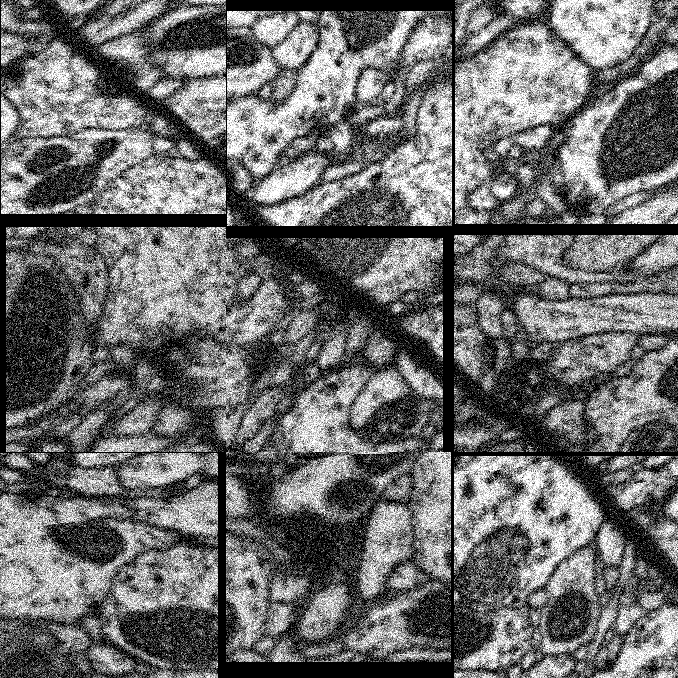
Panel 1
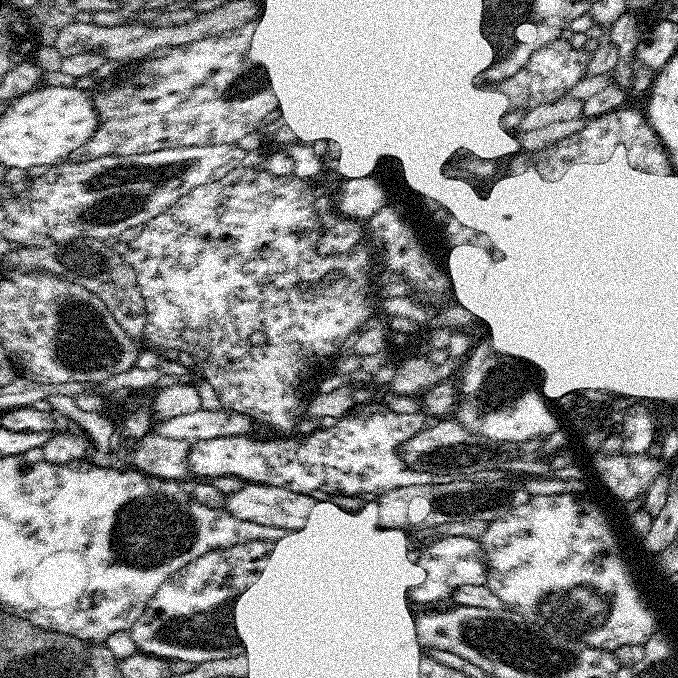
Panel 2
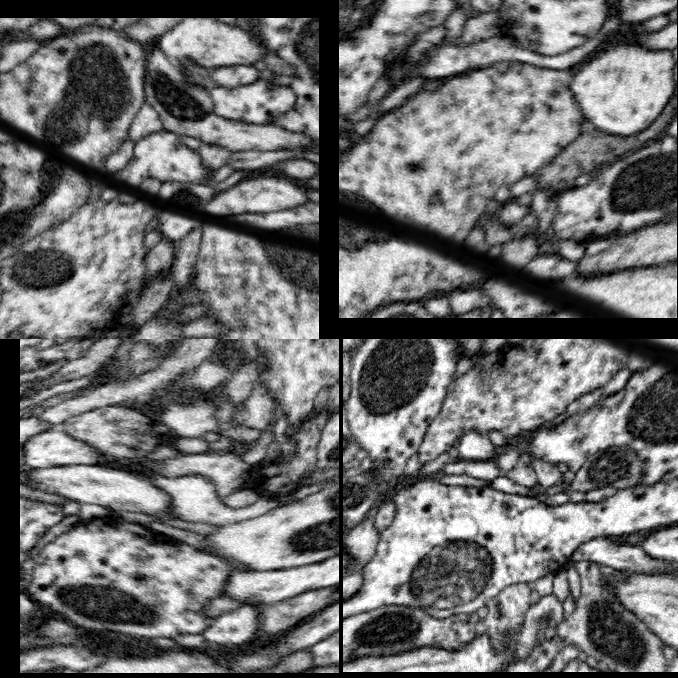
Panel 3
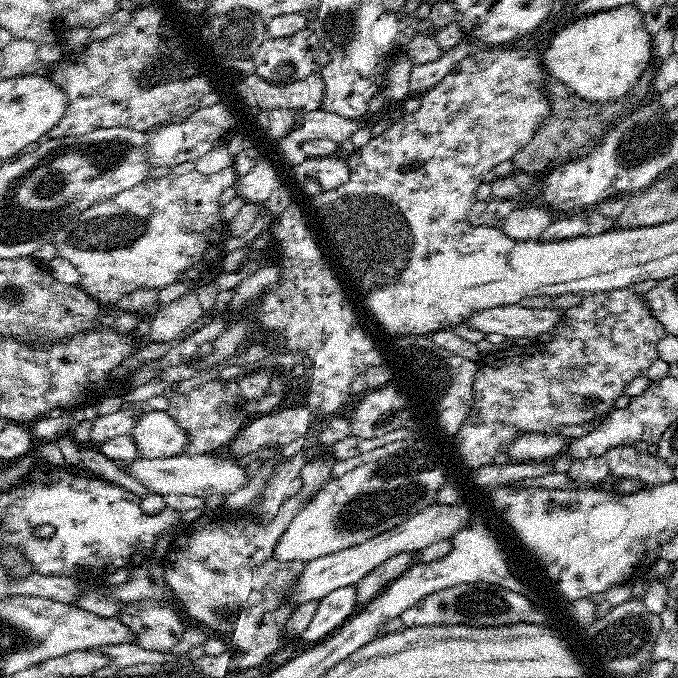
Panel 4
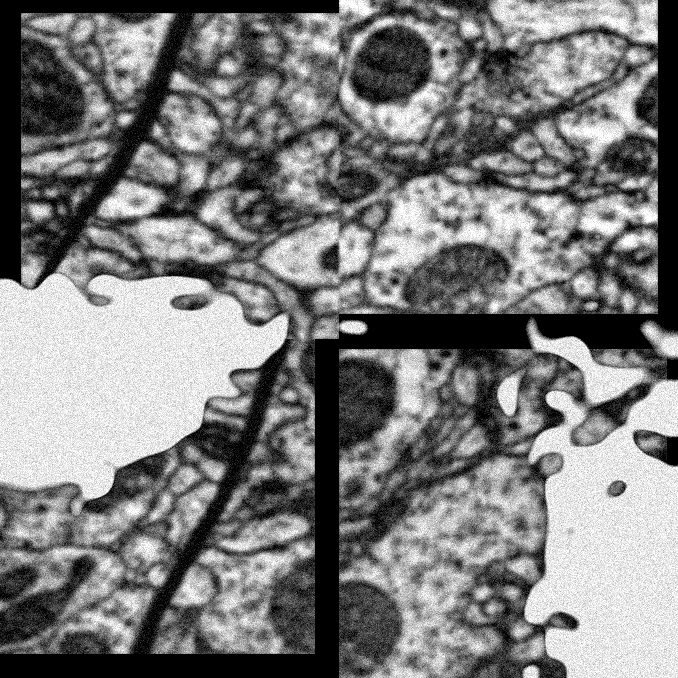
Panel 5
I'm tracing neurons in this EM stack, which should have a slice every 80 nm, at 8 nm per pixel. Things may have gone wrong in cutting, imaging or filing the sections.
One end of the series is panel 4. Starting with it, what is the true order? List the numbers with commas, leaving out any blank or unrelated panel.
4, 3, 5, 1, 2

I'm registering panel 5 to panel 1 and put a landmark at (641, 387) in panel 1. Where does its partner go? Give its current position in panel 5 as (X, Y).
(624, 102)

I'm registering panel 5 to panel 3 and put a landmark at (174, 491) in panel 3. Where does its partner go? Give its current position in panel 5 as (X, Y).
(205, 224)

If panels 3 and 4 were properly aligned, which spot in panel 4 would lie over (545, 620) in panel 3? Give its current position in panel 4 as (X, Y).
(626, 635)

